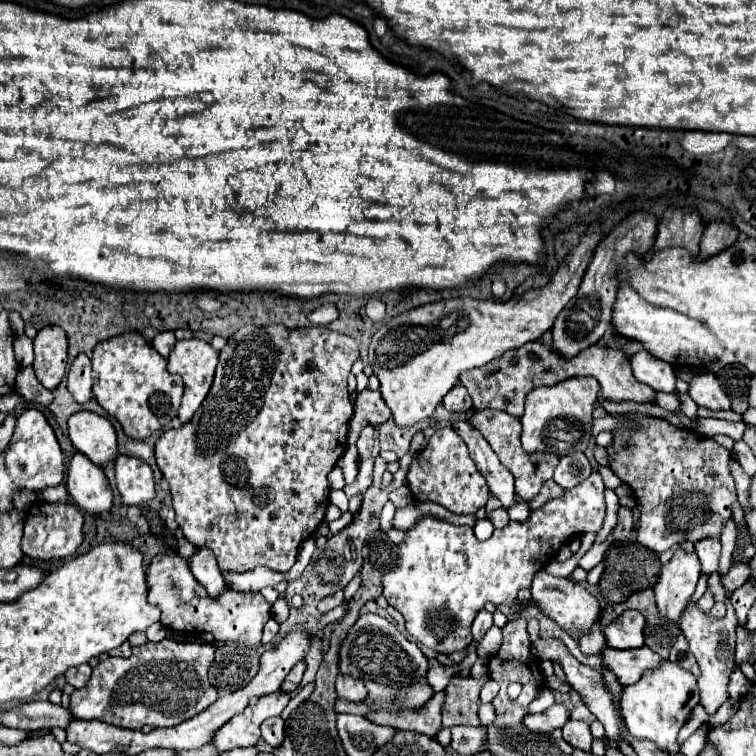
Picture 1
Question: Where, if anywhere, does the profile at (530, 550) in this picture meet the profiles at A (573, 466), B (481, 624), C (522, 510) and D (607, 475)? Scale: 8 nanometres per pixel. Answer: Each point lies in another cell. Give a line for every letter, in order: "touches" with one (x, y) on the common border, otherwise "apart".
A: touches (579, 482)
B: touches (473, 622)
C: touches (522, 521)
D: touches (602, 480)

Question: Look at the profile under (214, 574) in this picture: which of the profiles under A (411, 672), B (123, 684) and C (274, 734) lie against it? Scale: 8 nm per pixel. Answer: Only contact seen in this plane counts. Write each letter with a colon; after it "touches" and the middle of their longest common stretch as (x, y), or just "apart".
A: apart
B: apart
C: apart

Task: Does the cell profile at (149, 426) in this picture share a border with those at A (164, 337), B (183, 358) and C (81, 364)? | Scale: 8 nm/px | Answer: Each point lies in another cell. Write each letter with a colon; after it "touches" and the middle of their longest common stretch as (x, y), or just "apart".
A: touches (157, 352)
B: touches (183, 383)
C: touches (91, 374)

